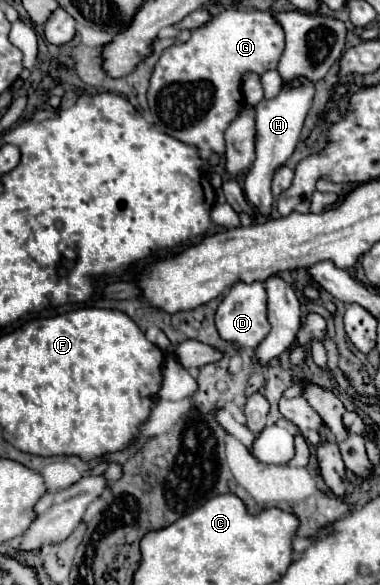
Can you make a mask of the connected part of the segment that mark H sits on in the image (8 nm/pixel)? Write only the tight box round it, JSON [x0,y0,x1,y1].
[243,76,315,216]

